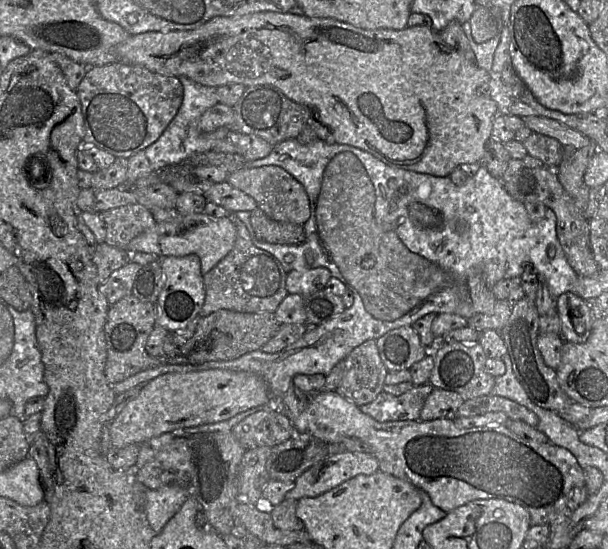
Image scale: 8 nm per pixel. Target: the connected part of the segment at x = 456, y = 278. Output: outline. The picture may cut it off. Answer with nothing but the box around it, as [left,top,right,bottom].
[219,139,578,404]

